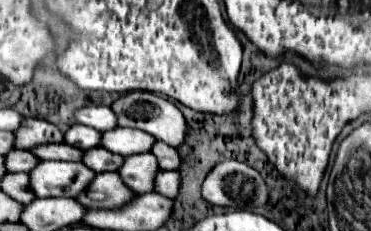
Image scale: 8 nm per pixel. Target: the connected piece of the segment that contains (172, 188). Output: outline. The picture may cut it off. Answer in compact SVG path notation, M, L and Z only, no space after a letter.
M159 172L155 178L155 190L167 198L175 198L179 194L181 174L175 172Z

